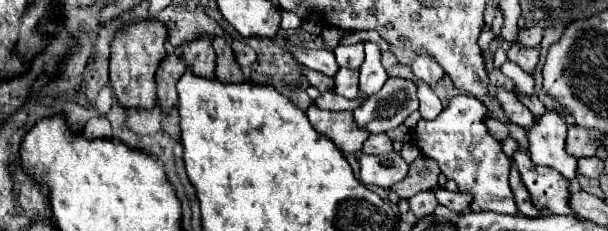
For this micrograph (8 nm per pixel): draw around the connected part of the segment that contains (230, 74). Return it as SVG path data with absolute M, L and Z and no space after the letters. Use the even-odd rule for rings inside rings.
M213 38L213 48L217 52L217 78L225 84L241 84L245 82L245 76L241 68L235 62L231 46L223 38Z

